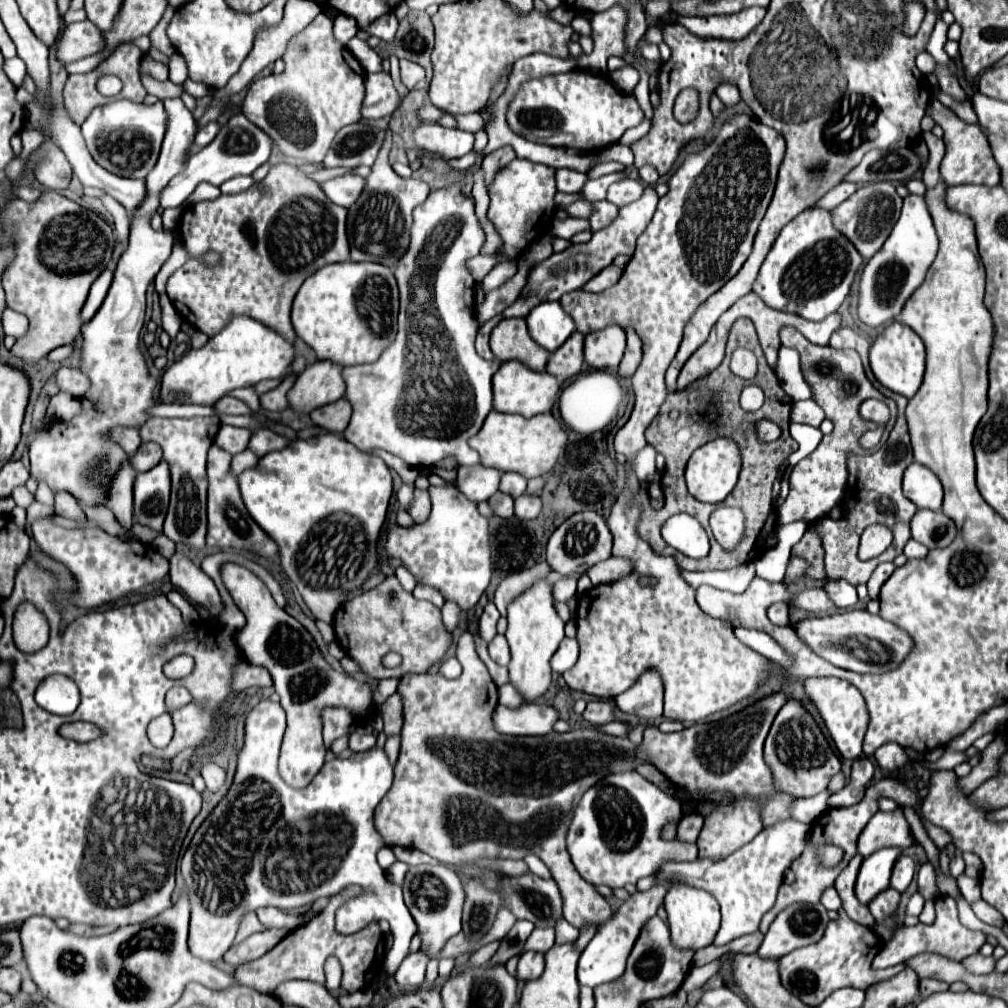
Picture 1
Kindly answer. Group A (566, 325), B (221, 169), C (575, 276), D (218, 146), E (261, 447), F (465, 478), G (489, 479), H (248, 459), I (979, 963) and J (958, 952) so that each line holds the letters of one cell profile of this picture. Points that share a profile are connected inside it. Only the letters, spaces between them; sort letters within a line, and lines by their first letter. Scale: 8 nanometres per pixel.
A
B D
C
E
F G
H
I
J

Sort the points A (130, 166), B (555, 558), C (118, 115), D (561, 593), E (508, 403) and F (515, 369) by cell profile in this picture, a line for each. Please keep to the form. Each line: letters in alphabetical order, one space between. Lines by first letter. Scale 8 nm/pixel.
A C
B
D
E F

